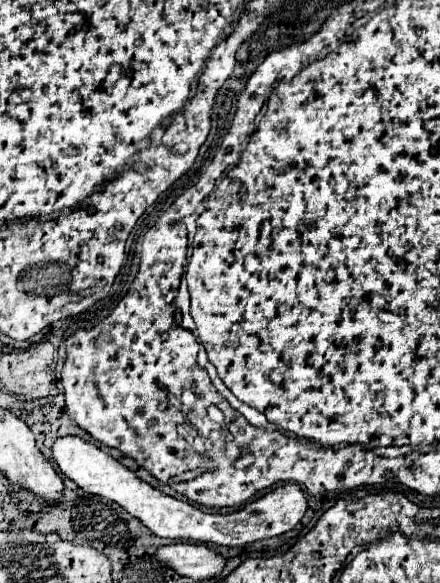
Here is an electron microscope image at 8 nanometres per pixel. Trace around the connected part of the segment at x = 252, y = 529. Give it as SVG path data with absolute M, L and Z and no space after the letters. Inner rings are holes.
M78 436L58 438L52 444L52 460L58 464L60 472L68 476L70 480L74 480L84 492L94 496L104 496L120 504L134 518L138 518L152 534L162 538L172 538L172 540L192 540L198 544L216 544L216 546L244 546L244 544L264 540L264 538L274 538L292 530L302 520L308 508L302 488L298 484L284 484L264 494L258 500L248 502L244 508L236 512L208 514L184 500L176 500L172 496L158 492L150 484L142 482L134 472L124 468L110 454L106 454L98 446Z

